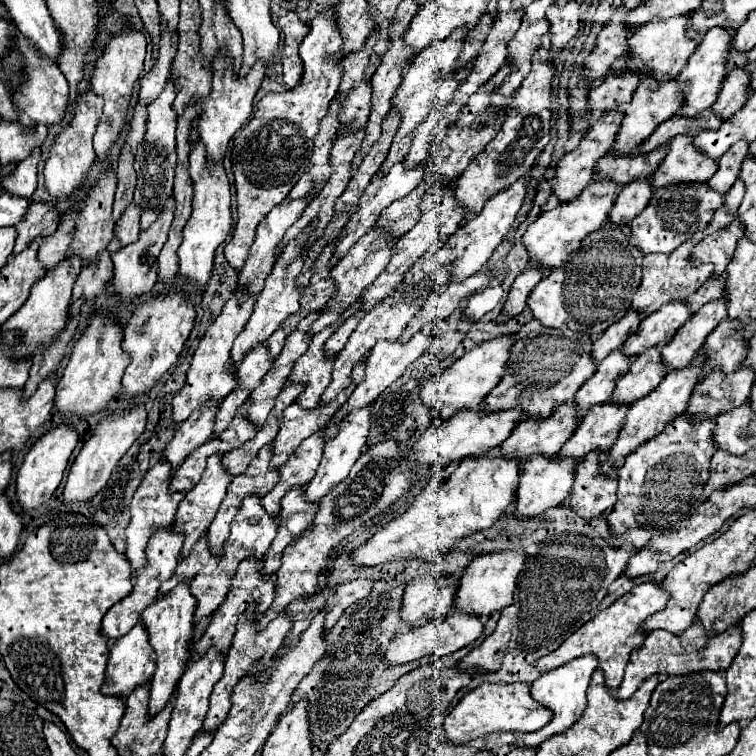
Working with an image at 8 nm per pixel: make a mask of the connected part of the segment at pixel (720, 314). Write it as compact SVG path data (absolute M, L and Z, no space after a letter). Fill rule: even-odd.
M722 297L718 301L710 301L702 305L702 309L682 325L682 329L674 335L674 339L662 347L662 359L666 371L682 369L690 365L696 353L700 353L706 337L716 329L716 325L726 317L726 301Z

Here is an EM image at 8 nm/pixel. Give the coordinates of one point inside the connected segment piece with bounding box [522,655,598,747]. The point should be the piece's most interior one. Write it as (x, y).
(563, 690)

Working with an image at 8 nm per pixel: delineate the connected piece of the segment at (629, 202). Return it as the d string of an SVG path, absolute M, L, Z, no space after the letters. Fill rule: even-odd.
M630 181L630 185L624 185L618 193L618 199L614 203L614 209L610 211L608 221L612 223L630 223L650 201L654 187L648 181Z

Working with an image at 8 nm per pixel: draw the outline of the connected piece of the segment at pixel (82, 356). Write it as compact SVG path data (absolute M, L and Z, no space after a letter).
M96 315L82 337L78 339L70 361L64 369L64 375L56 383L56 395L54 395L54 407L60 415L78 415L78 417L90 417L94 413L100 413L106 409L108 401L112 401L122 391L122 375L126 369L126 353L120 347L122 343L122 331L116 325L114 319Z

